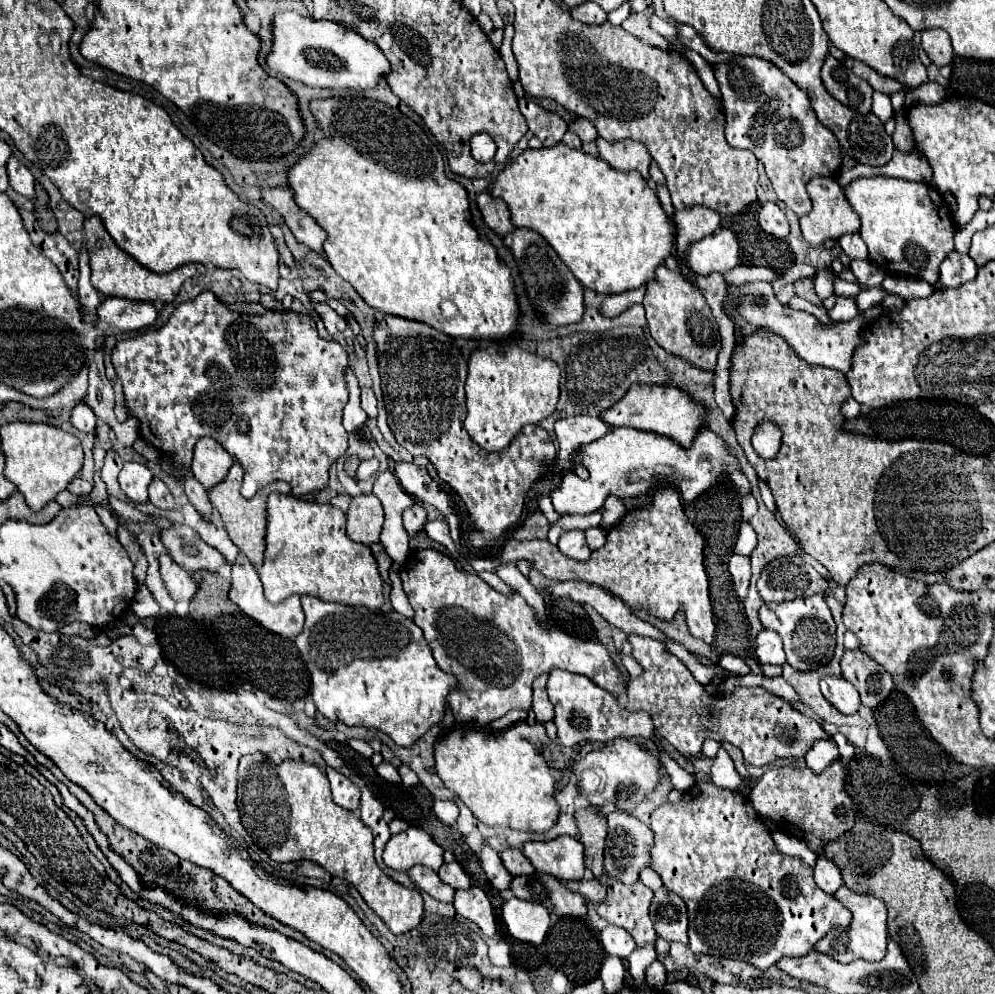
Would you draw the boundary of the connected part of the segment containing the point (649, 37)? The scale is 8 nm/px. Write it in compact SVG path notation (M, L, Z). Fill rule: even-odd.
M654 8L632 14L622 22L622 28L626 32L634 34L638 40L644 40L646 44L652 44L652 46L658 46L658 48L668 48L668 40L650 28L650 16L652 14L654 14Z

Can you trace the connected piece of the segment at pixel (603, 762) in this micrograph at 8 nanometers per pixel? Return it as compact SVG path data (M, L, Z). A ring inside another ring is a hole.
M614 740L614 742L608 742L604 748L600 750L594 750L590 754L586 754L584 758L580 758L576 764L574 764L574 774L576 778L580 778L580 774L584 770L594 770L598 774L602 774L600 778L600 786L588 794L588 798L592 800L592 804L596 806L602 806L606 802L616 802L616 808L618 810L634 810L642 798L658 784L660 778L666 778L666 772L660 770L660 762L654 754L650 752L644 752L634 740Z

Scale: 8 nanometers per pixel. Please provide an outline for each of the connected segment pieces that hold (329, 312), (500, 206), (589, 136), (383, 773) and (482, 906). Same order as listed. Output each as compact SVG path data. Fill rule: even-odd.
M312 302L312 308L318 312L318 316L322 318L324 326L326 326L326 330L328 330L330 334L338 334L338 332L342 332L342 330L346 328L346 320L344 320L338 312L334 312L328 304Z
M482 192L476 198L476 204L482 214L482 220L486 222L486 226L490 230L494 230L500 236L506 236L508 232L514 230L514 226L510 222L510 212L508 212L508 206L504 204L504 200L492 198L490 192Z
M578 118L576 122L572 122L570 124L570 130L576 132L582 142L594 142L598 138L596 128L590 124L590 120L584 120L584 118Z
M382 762L382 764L378 764L378 766L376 766L376 774L378 774L380 778L384 778L386 782L390 782L390 784L398 784L398 782L400 782L398 770L396 770L390 762Z
M470 886L468 890L456 890L454 894L454 908L460 916L472 920L484 936L496 934L496 920L490 906L490 900L486 898L484 890L478 886Z

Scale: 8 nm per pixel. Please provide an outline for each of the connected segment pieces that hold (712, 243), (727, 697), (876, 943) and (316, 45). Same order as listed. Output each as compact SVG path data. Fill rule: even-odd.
M718 228L714 234L688 246L686 262L700 276L732 270L740 262L738 240L730 230Z
M628 636L632 646L632 656L640 660L638 664L644 668L642 676L628 680L628 710L644 710L652 716L656 730L664 736L682 756L698 756L702 750L704 740L716 740L718 744L730 742L742 750L744 762L752 766L766 766L776 758L804 758L806 752L814 746L816 740L832 740L828 732L822 730L818 722L804 716L796 708L768 708L768 694L708 694L704 686L690 674L690 670L672 656L666 646L652 638L642 636Z
M842 886L834 894L836 900L840 900L850 912L852 912L852 924L848 928L832 928L828 936L816 942L818 952L832 956L838 962L852 962L852 960L882 960L886 954L886 942L888 942L888 932L886 932L886 906L872 894L858 894L852 892L850 888Z
M278 12L272 18L272 48L266 56L272 72L280 72L290 80L314 88L354 88L368 90L390 70L390 62L376 48L352 28L330 20L314 20L296 12Z

